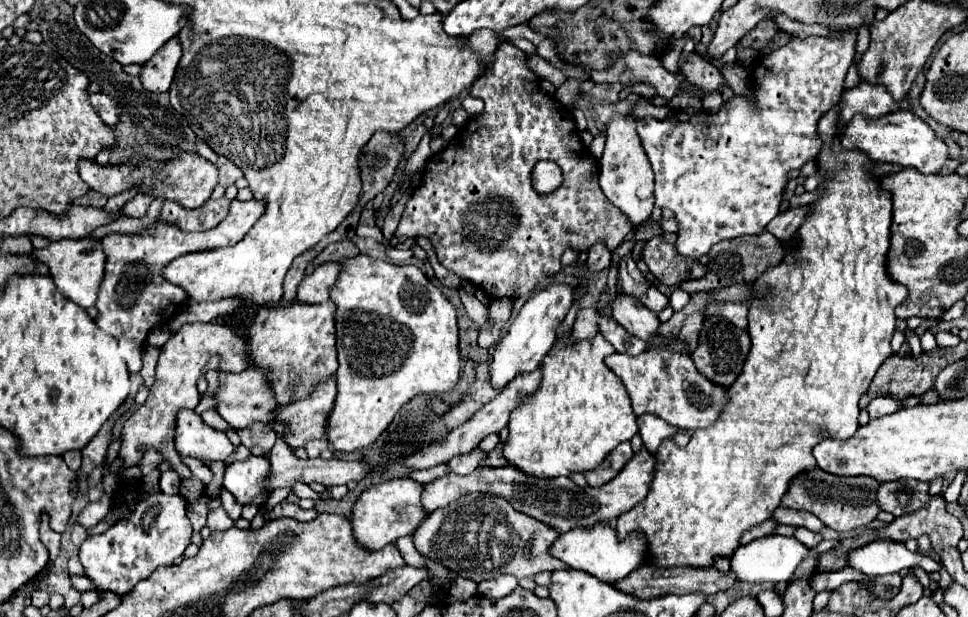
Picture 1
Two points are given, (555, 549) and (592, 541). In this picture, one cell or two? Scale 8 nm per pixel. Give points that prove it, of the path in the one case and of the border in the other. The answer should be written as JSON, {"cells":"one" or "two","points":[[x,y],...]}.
{"cells":"one","points":[[558,547]]}

